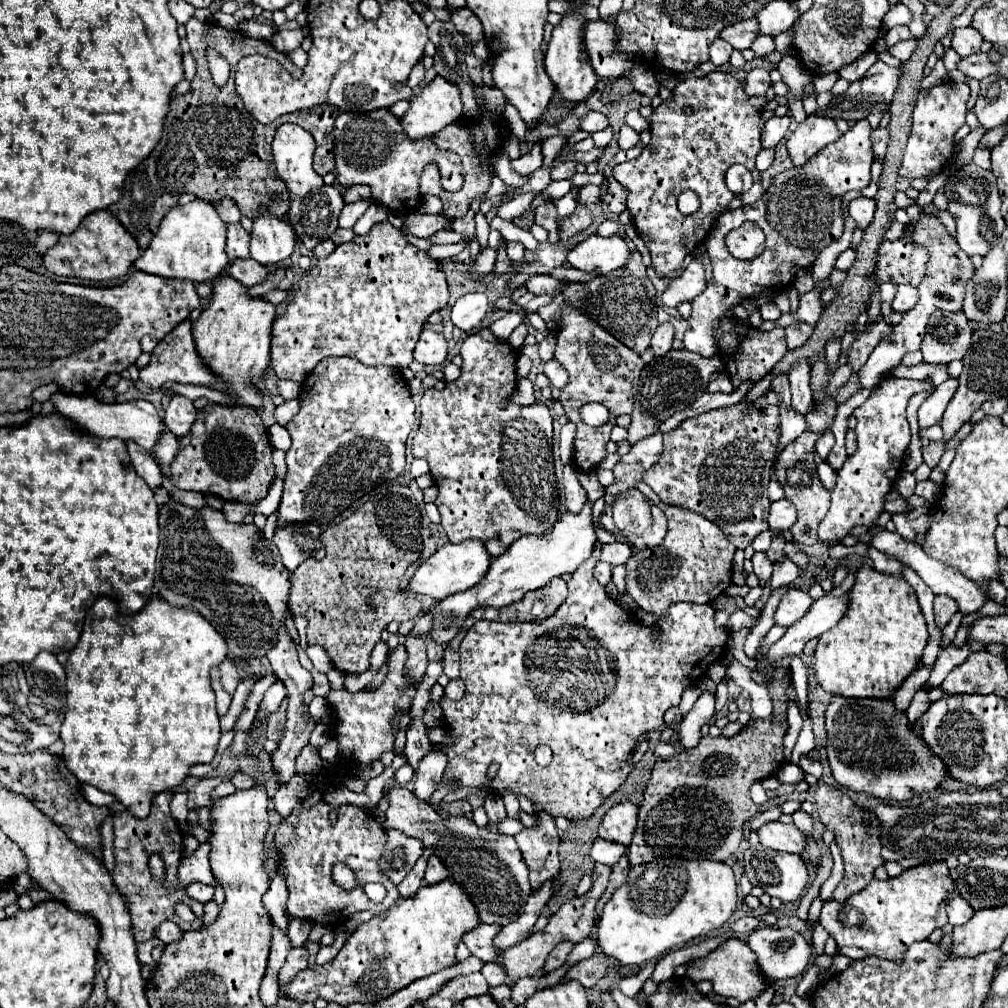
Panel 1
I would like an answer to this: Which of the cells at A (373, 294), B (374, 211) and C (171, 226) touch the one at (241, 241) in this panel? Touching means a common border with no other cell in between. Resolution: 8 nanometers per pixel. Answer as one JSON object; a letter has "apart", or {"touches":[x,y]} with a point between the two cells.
{"A":"apart","B":"apart","C":{"touches":[226,243]}}

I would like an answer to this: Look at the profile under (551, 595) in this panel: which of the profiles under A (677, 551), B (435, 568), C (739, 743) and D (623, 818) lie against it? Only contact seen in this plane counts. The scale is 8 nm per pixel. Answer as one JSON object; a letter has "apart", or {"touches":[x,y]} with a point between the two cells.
{"A":"apart","B":"apart","C":"apart","D":"apart"}

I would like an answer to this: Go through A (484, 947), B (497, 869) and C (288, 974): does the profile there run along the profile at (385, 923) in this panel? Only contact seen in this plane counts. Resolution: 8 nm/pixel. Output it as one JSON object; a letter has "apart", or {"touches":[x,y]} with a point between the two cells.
{"A":{"touches":[468,931]},"B":{"touches":[467,895]},"C":{"touches":[293,979]}}

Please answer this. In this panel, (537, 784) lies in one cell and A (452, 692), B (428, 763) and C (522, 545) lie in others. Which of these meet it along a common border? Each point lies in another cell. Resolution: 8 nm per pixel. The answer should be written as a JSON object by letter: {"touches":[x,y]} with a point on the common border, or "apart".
{"A":{"touches":[463,694]},"B":{"touches":[445,766]},"C":{"touches":[586,559]}}

